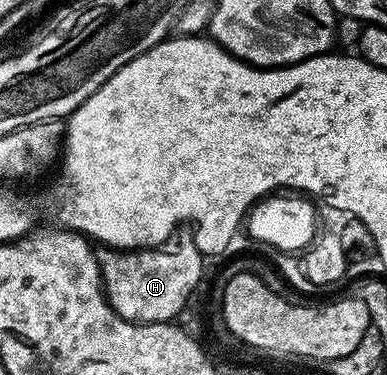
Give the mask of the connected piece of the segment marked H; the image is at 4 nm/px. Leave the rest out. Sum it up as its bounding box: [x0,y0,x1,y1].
[97,238,203,324]

